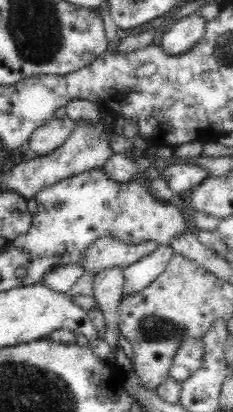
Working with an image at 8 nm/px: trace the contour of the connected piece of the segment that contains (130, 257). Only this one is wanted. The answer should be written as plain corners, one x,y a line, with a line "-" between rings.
105,234
101,239
94,240
85,252
81,252
83,272
92,272
95,276
99,271
109,268
125,270
153,252
157,244
153,241
141,242
141,244
125,244
119,239

